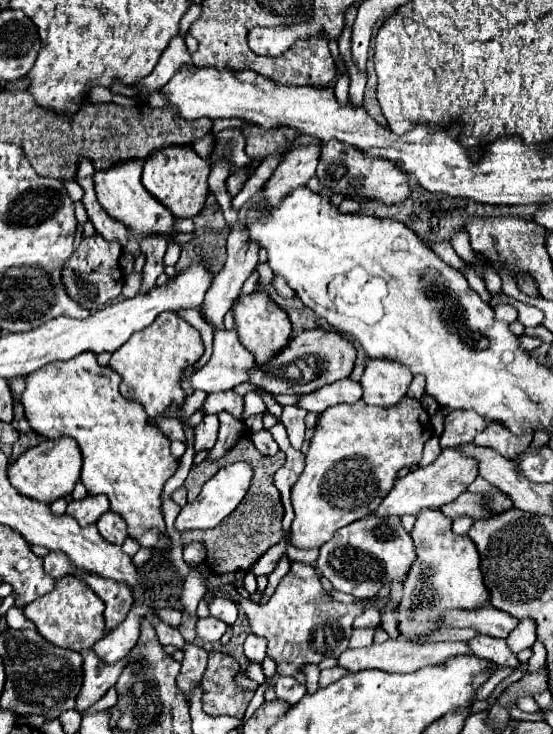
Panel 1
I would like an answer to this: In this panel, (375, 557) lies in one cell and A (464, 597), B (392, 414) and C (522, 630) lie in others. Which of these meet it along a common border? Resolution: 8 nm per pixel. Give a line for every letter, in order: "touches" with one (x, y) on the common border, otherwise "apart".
A: touches (414, 560)
B: touches (343, 527)
C: apart

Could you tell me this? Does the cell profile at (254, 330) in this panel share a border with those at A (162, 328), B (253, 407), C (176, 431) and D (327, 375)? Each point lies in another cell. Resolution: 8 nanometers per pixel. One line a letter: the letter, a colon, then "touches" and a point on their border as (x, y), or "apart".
A: apart
B: apart
C: apart
D: touches (275, 353)

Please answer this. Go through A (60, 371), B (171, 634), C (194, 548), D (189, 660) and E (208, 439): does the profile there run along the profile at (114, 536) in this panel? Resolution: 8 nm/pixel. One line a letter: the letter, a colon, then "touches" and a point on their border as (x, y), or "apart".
A: touches (122, 519)
B: apart
C: apart
D: apart
E: apart

